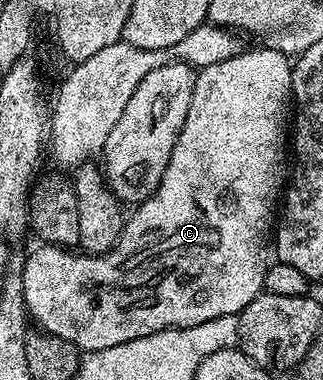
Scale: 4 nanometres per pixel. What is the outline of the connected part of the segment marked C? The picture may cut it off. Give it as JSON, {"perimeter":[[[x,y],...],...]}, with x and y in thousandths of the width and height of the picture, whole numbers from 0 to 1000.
{"perimeter":[[[805,121],[808,126],[783,126],[749,132],[734,147],[703,153],[700,161],[672,163],[666,171],[647,171],[638,179],[619,182],[610,189],[610,213],[604,216],[604,237],[591,258],[591,279],[579,289],[579,311],[560,334],[560,350],[548,355],[548,371],[536,387],[536,403],[523,418],[505,468],[492,479],[492,489],[458,521],[437,529],[421,539],[418,555],[424,558],[409,571],[406,566],[390,576],[387,597],[375,605],[375,624],[362,629],[362,645],[337,655],[322,668],[241,668],[235,661],[217,658],[211,650],[176,650],[167,642],[130,639],[121,653],[108,655],[93,674],[80,671],[71,684],[71,703],[65,708],[65,729],[71,732],[71,763],[77,766],[77,816],[93,845],[115,842],[111,861],[130,874],[155,874],[161,884],[180,884],[186,895],[207,897],[211,905],[226,908],[229,916],[248,921],[254,929],[303,926],[307,921],[331,921],[344,911],[368,911],[381,900],[406,900],[418,889],[443,889],[464,884],[483,874],[502,874],[520,863],[588,863],[591,858],[616,858],[616,847],[653,847],[681,832],[734,832],[740,821],[752,818],[780,787],[802,776],[820,753],[820,724],[839,692],[839,613],[851,600],[851,561],[864,547],[864,518],[876,505],[876,474],[870,484],[870,461],[885,461],[889,432],[879,432],[882,411],[889,421],[889,326],[882,337],[882,313],[898,313],[901,305],[901,255],[907,250],[907,168],[898,150],[882,139],[867,137],[861,126],[836,126],[830,121]]]}

